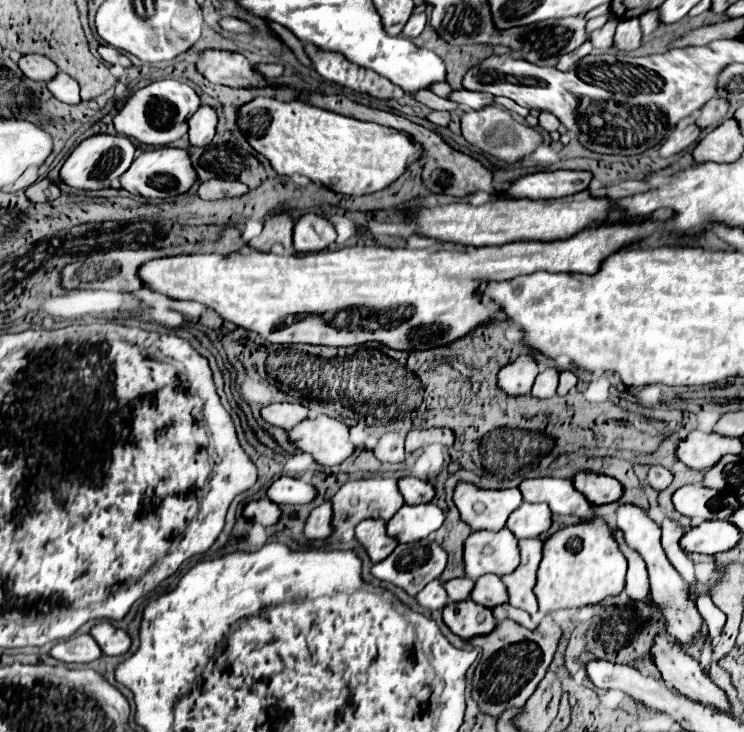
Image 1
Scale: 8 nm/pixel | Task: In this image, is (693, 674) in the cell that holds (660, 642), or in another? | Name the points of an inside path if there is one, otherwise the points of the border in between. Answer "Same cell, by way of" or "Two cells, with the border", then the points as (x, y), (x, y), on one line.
Same cell, by way of (678, 659)

